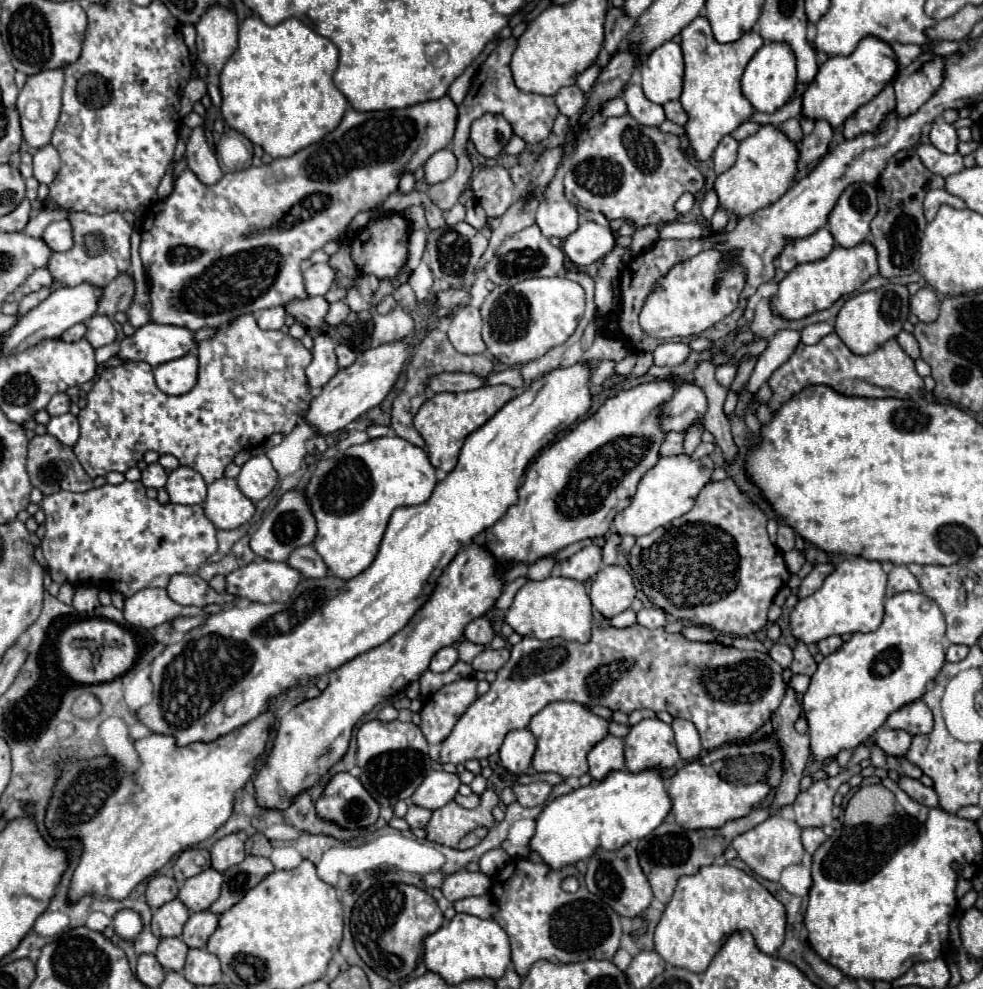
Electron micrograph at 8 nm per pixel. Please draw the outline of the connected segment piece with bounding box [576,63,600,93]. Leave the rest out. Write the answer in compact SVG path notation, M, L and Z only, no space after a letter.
M597 63L592 65L591 69L587 69L587 71L581 73L576 79L576 84L584 93L589 91L589 87L593 85L593 81L595 81L595 77L597 77L597 71L599 71L600 68L596 64Z

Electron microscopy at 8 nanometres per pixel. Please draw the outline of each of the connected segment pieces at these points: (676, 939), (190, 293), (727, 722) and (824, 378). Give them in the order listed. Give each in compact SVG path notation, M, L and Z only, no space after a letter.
M709 865L701 867L695 875L683 875L679 879L673 899L667 903L663 917L655 929L655 951L675 967L685 967L693 973L701 973L707 969L725 939L731 933L743 929L753 933L755 943L763 953L775 955L785 939L785 907L753 875L747 875L745 871L731 865Z
M449 95L441 97L439 101L425 101L413 107L405 107L405 109L393 109L393 111L373 111L373 113L359 113L355 109L347 109L347 113L343 115L341 123L337 125L335 131L331 131L329 135L325 135L321 141L301 149L299 153L285 157L285 159L275 159L271 165L261 165L261 167L249 167L243 171L235 171L235 173L225 173L223 179L215 185L203 185L189 169L185 169L177 183L173 193L165 199L165 201L157 201L153 203L145 215L143 215L143 225L141 225L141 261L143 261L143 269L149 277L151 283L151 321L155 323L163 323L163 325L177 325L177 327L185 327L185 329L203 329L203 327L221 327L225 323L229 323L231 319L243 315L243 313L257 313L263 309L273 309L277 305L285 305L291 299L309 299L305 287L303 287L303 275L301 275L301 261L309 259L311 253L315 249L323 249L325 243L335 241L339 237L345 235L349 223L353 221L353 217L361 211L371 211L375 207L379 207L389 195L393 195L397 191L399 185L399 177L403 171L403 167L409 163L409 159L415 155L415 151L425 145L427 141L427 127L433 121L433 117L437 115L445 115L445 117L455 117L455 103Z
M593 619L593 633L589 643L567 641L561 637L549 641L523 637L517 645L511 647L511 657L497 671L497 679L491 683L491 689L477 697L473 705L469 705L451 735L443 741L441 763L449 761L457 765L467 759L485 759L495 755L509 731L525 729L531 717L535 717L551 701L603 705L611 711L623 711L627 715L635 709L653 709L655 713L667 711L675 719L687 719L695 723L703 747L711 751L725 743L747 739L773 715L785 693L781 671L783 669L779 663L775 663L767 653L739 651L721 643L689 641L681 633L667 633L665 627L647 629L641 625L631 625L625 629L615 629L601 627L601 623Z
M833 331L815 345L799 343L795 353L783 363L769 379L773 391L769 409L775 413L783 403L797 395L809 385L829 385L841 395L849 397L897 397L897 399L917 399L923 391L923 379L915 371L915 361L899 347L895 339L889 339L869 355L855 355Z

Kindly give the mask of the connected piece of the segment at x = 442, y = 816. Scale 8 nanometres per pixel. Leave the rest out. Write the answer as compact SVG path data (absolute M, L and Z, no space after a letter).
M493 789L481 795L481 805L477 809L465 809L459 803L451 801L433 811L431 821L427 823L427 841L441 843L447 847L457 847L459 841L477 827L493 827L491 809L499 803L499 797Z

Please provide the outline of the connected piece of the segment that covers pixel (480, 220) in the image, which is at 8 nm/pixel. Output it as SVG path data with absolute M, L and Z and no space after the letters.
M473 205L473 207L467 209L467 217L465 217L465 221L467 221L471 227L481 229L481 227L485 227L485 223L487 223L487 215L485 215L483 207Z

